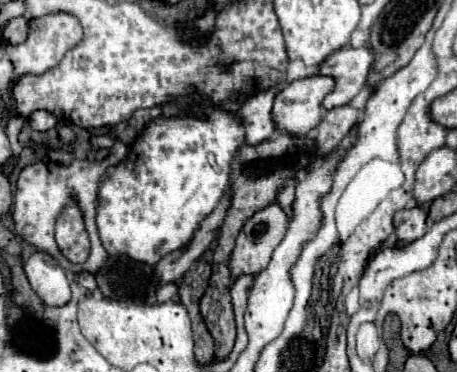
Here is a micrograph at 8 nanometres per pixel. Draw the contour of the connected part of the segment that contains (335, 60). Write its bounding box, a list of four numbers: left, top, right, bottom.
[320,46,372,108]

